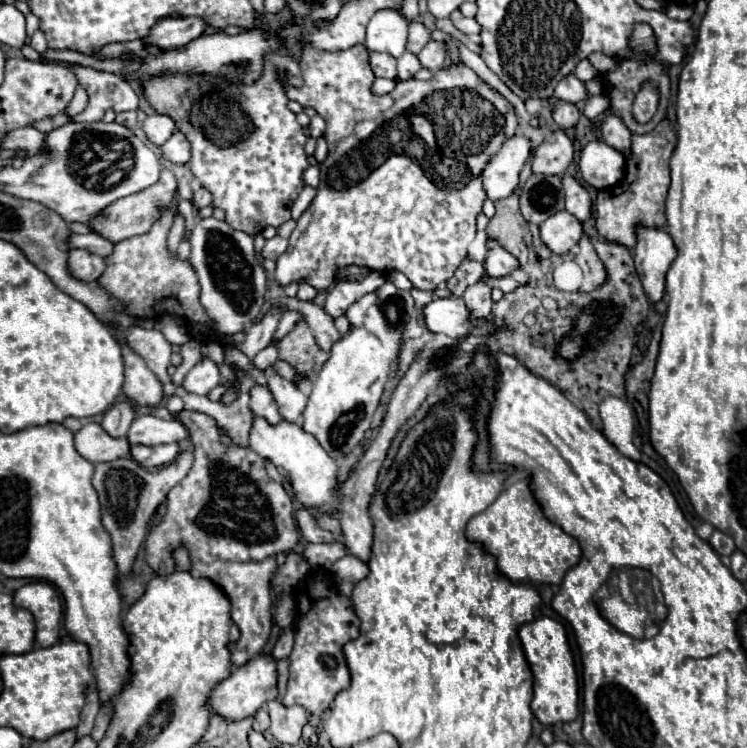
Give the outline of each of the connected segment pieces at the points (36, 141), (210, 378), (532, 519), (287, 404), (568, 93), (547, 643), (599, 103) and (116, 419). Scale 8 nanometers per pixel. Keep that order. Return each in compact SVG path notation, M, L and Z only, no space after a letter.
M20 127L20 129L8 131L4 135L2 149L4 151L22 151L26 155L34 155L34 153L40 153L44 137L46 135L42 131L36 131L32 127Z
M204 357L198 365L194 365L188 371L182 387L194 395L208 395L218 383L220 383L218 365L214 361L210 361L208 357Z
M520 471L522 479L505 480L506 489L498 499L474 515L466 525L466 539L480 543L482 549L496 559L496 569L500 575L508 577L512 583L530 583L530 585L558 585L564 573L574 567L582 555L578 541L564 533L558 525L550 523L540 505L536 503L530 491L529 473Z
M268 367L264 373L266 373L266 379L268 379L268 389L274 395L274 401L280 409L282 419L296 423L300 419L304 407L306 407L308 397L292 381L278 377L278 373L274 373L272 367Z
M570 73L570 77L564 77L554 89L554 99L560 99L566 103L580 103L586 97L588 97L586 85L574 73Z
M538 617L530 623L524 623L518 629L518 637L522 643L524 657L530 665L530 671L534 675L534 699L532 699L532 713L536 719L544 725L554 723L566 723L574 721L579 715L579 682L576 681L576 669L574 659L566 641L566 631L562 623L550 619L550 617Z
M604 95L588 97L586 107L584 107L584 115L586 115L588 119L594 119L594 117L598 117L606 107L608 107L608 99L606 99Z
M116 403L104 413L102 429L110 437L124 437L128 433L128 427L132 421L134 421L132 405L130 403Z

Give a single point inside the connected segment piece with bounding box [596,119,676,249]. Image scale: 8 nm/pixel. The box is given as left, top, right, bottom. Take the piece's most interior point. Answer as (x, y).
(641, 196)

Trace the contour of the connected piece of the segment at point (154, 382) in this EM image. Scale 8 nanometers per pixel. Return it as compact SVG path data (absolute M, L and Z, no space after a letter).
M122 349L122 355L124 355L122 391L128 397L128 401L140 407L160 405L164 399L164 389L158 377L148 369L148 365L140 357L134 357L134 353L126 353L126 349Z

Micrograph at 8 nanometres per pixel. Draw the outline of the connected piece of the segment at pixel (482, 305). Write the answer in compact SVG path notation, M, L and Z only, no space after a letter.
M482 279L464 291L464 303L470 309L470 313L474 313L474 317L482 317L482 319L490 317L492 303L494 303L490 293L492 293L492 287L486 285Z

